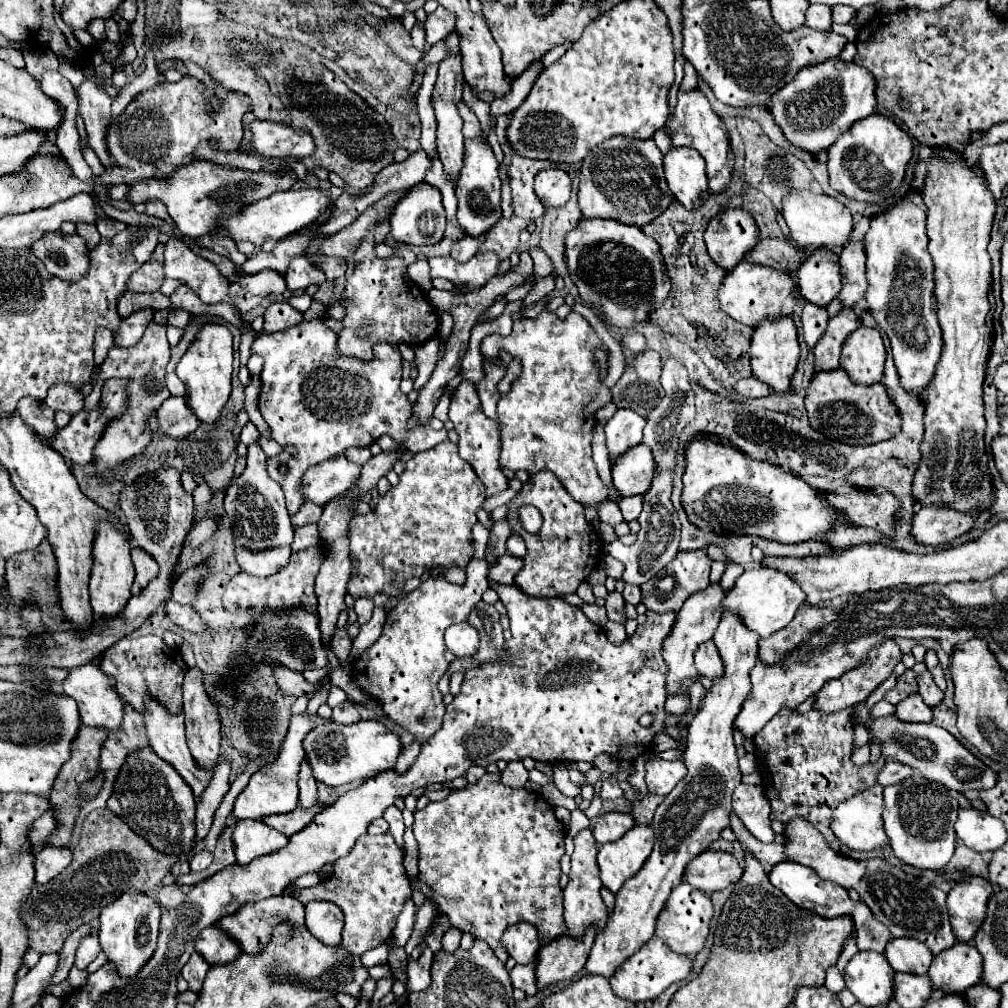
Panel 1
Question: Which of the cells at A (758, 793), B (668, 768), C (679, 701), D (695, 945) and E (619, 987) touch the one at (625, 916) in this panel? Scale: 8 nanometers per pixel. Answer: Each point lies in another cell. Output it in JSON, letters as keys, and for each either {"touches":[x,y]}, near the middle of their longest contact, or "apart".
{"A":{"touches":[731,796]},"B":{"touches":[681,779]},"C":{"touches":[717,627]},"D":{"touches":[663,907]},"E":{"touches":[628,957]}}

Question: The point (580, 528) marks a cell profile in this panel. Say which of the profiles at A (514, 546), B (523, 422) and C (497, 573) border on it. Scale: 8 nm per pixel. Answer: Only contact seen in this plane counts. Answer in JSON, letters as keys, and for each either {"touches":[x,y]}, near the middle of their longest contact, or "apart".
{"A":{"touches":[524,541]},"B":{"touches":[560,484]},"C":{"touches":[519,571]}}

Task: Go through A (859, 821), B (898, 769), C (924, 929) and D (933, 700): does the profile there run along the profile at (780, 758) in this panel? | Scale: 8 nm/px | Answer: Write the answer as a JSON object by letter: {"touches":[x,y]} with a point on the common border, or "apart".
{"A":{"touches":[840,802]},"B":{"touches":[880,770]},"C":{"touches":[812,825]},"D":"apart"}

